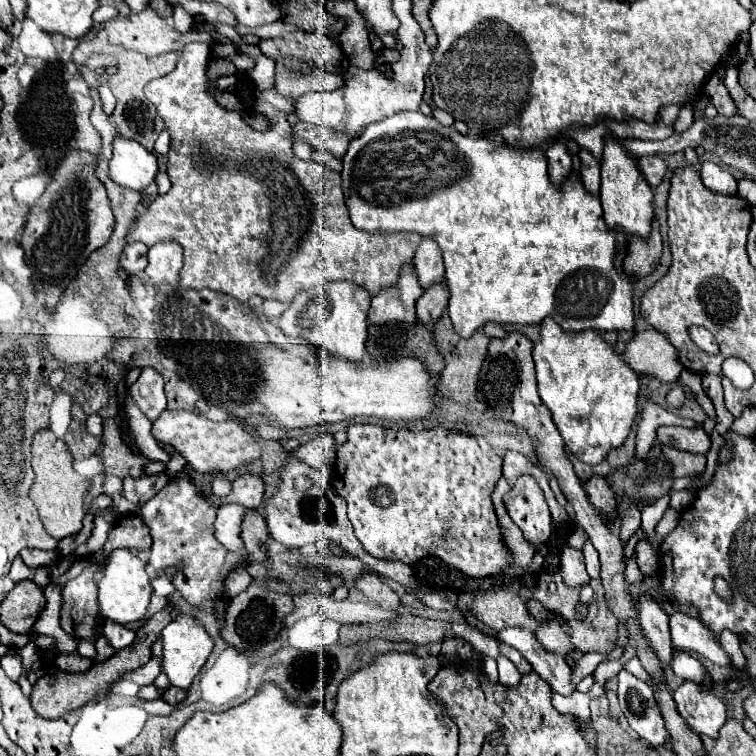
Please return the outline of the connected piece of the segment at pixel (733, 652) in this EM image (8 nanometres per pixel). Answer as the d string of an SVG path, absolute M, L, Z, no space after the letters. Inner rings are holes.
M724 631L722 637L720 637L720 645L728 653L728 657L732 661L732 667L744 667L746 665L746 657L740 649L740 641L738 641L736 635L732 635L730 631Z

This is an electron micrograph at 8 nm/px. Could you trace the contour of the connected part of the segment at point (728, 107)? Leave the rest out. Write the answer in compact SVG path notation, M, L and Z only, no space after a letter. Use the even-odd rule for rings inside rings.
M712 75L706 83L706 93L712 97L716 109L720 115L724 117L730 117L730 115L736 115L736 105L728 93L728 89L720 83L720 79L716 75Z

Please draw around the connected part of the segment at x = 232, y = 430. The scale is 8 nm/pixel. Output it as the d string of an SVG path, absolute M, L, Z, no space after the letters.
M164 411L154 423L152 423L152 435L158 443L170 445L180 453L198 473L228 473L236 469L234 461L240 461L242 465L248 465L262 455L262 447L254 435L250 435L240 421L228 419L224 423L214 423L202 415L190 413L190 411Z

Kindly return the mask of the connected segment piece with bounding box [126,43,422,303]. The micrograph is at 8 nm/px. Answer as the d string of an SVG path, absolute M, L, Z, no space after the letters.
M190 43L182 49L176 69L150 81L144 89L170 131L168 177L172 189L136 217L136 223L130 225L126 243L140 241L152 247L160 241L176 241L184 249L180 289L212 289L228 293L238 301L248 301L252 295L258 295L262 299L292 303L298 293L340 279L364 287L370 297L384 287L396 285L400 269L412 263L422 237L404 231L394 235L372 235L352 227L344 205L340 173L314 161L298 159L292 153L290 125L260 133L242 121L240 111L218 107L210 93L206 93L208 59L208 45Z

